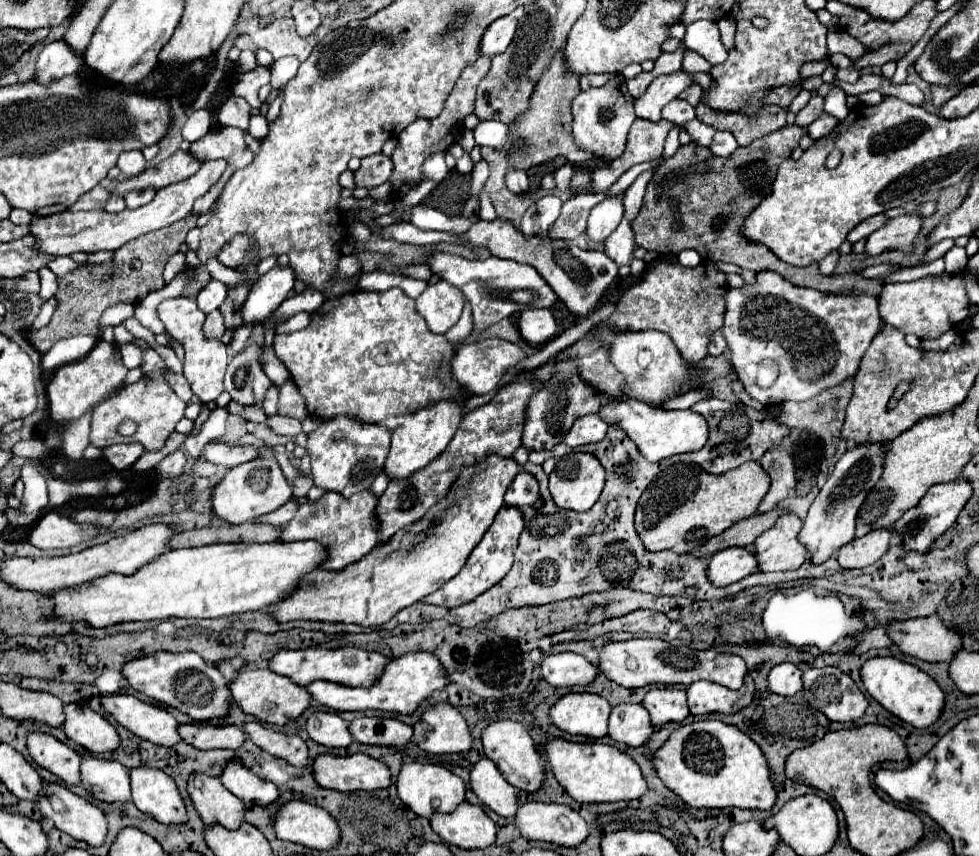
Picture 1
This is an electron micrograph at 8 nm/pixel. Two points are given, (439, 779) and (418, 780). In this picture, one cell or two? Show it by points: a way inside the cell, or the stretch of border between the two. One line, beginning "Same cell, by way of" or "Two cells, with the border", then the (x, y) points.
Same cell, by way of (429, 776)

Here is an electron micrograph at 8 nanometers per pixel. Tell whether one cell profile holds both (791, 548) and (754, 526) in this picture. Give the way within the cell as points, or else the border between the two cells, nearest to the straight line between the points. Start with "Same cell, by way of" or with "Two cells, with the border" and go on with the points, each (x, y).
Two cells, with the border (753, 549), (757, 537), (773, 527), (777, 519), (784, 512), (788, 512)

